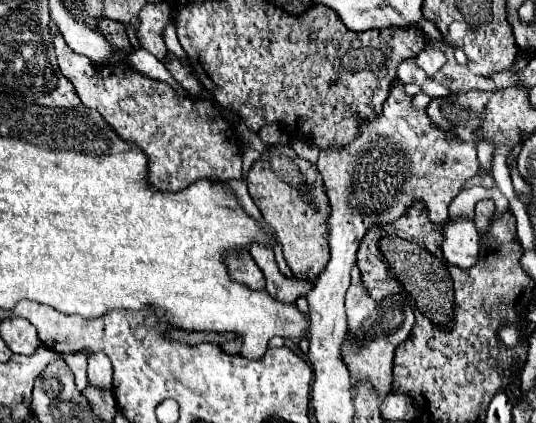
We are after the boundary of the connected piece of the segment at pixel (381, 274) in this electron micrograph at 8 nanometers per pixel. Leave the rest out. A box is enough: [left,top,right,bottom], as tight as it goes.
[358,226,400,300]

